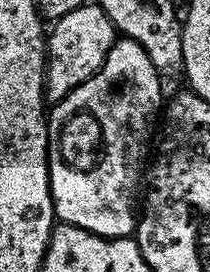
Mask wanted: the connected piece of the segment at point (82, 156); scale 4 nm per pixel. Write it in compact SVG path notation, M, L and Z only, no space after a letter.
M121 36L114 41L101 67L62 102L56 103L50 114L48 111L49 195L58 223L66 222L104 238L128 238L136 231L139 217L137 185L140 182L142 185L143 171L150 157L149 141L155 138L153 121L156 118L158 121L163 110L160 76L159 69L143 47L136 40Z

